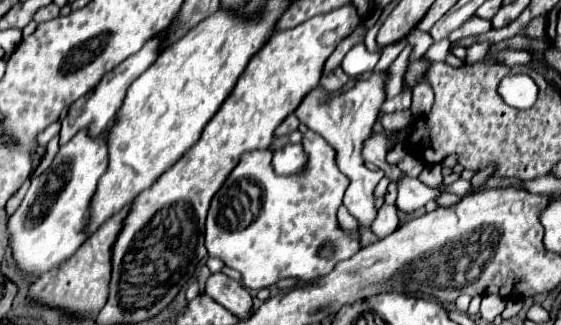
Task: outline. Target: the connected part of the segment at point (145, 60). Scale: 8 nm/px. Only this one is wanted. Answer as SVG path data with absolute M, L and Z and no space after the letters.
M163 31L161 33L157 33L153 39L149 39L145 45L143 45L143 49L139 51L139 53L135 53L135 55L131 55L129 59L125 59L119 67L115 67L113 71L109 71L103 79L101 79L101 83L95 87L95 91L89 91L89 95L85 95L83 99L77 99L71 107L69 107L69 113L67 113L67 117L61 121L61 145L63 143L67 143L79 129L83 129L83 127L87 127L89 131L91 131L91 135L99 135L107 125L109 125L109 121L117 115L117 109L123 105L123 99L125 99L125 93L127 93L127 89L129 89L129 85L141 75L141 73L145 73L153 63L155 63L155 59L159 57L159 53L161 53L161 41L163 41Z

